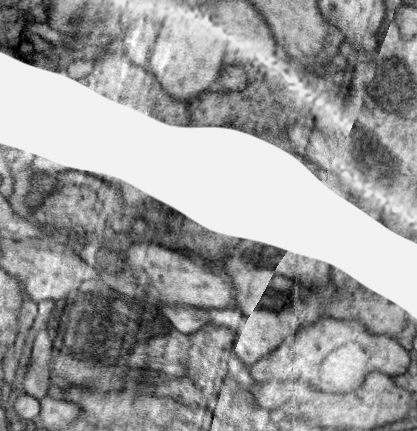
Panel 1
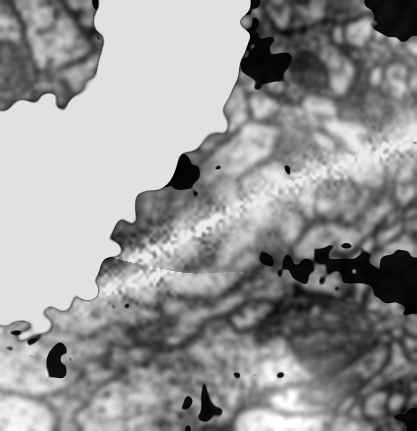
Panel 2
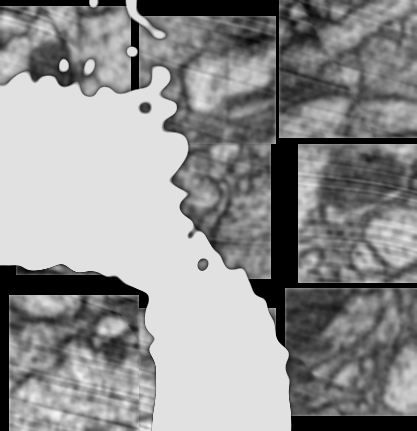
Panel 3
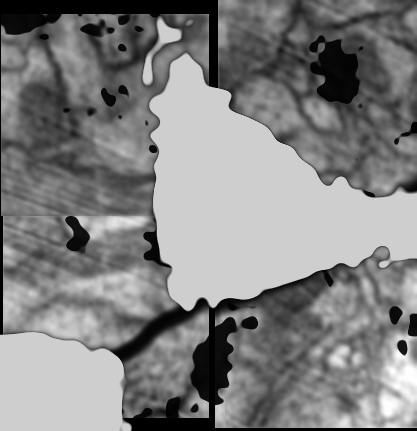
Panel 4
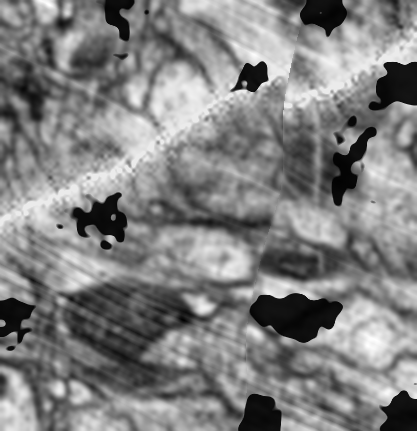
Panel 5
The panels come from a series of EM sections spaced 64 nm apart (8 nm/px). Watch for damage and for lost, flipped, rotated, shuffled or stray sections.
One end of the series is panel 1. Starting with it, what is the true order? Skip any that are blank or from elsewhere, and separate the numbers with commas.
1, 5, 2, 4, 3

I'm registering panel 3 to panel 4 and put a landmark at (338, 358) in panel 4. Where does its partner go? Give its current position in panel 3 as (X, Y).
(344, 378)

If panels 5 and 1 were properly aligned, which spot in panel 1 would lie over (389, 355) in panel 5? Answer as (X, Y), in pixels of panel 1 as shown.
(358, 375)

